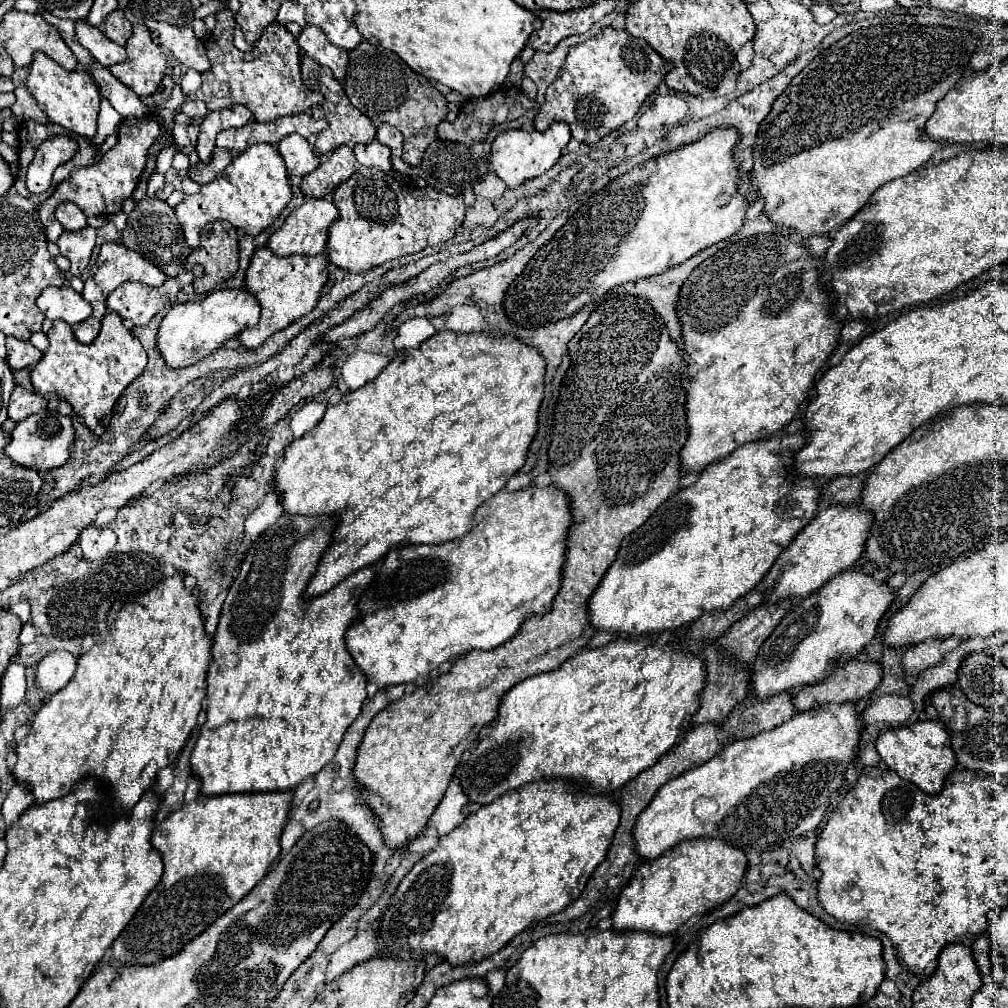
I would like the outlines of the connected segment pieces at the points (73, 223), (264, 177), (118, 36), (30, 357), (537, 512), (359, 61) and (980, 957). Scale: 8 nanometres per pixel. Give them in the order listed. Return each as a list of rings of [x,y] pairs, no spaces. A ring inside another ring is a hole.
[[[59,203],[59,207],[55,209],[55,219],[63,225],[65,231],[79,231],[87,225],[83,211],[75,205],[75,203]]]
[[[251,145],[239,153],[233,163],[211,183],[203,185],[199,193],[187,195],[177,207],[175,215],[183,227],[189,247],[199,247],[199,231],[211,221],[229,221],[233,227],[243,229],[249,235],[257,235],[267,229],[291,201],[291,185],[287,179],[283,157],[275,145]]]
[[[117,9],[105,19],[105,23],[99,27],[99,31],[105,33],[109,39],[117,41],[119,45],[125,45],[125,41],[131,37],[131,23],[127,21],[123,9]]]
[[[7,337],[7,363],[13,371],[37,365],[41,355],[43,353],[37,347],[33,347],[29,341]]]
[[[525,487],[519,491],[499,491],[497,495],[493,495],[481,509],[483,519],[473,527],[473,531],[469,531],[467,535],[447,541],[447,543],[439,543],[439,545],[407,545],[403,549],[393,549],[385,555],[381,567],[377,569],[371,585],[359,595],[357,601],[357,609],[359,609],[359,617],[357,621],[347,629],[345,633],[345,641],[347,641],[347,649],[355,661],[355,665],[363,671],[363,675],[373,681],[379,689],[385,689],[389,685],[401,685],[401,683],[413,683],[417,677],[427,677],[431,671],[439,669],[441,663],[451,661],[451,657],[463,655],[467,651],[473,649],[495,649],[499,645],[503,645],[507,639],[511,639],[521,623],[529,617],[529,615],[543,615],[549,611],[551,601],[555,597],[555,593],[559,591],[561,585],[561,567],[565,563],[565,537],[567,537],[567,529],[571,525],[571,513],[569,509],[569,499],[563,491],[555,489],[555,487]]]
[[[361,41],[349,53],[345,93],[373,123],[389,123],[403,133],[403,161],[411,167],[417,167],[423,161],[425,149],[437,139],[437,125],[447,117],[447,99],[423,75],[411,71],[393,51],[367,41]]]
[[[987,931],[981,935],[981,939],[975,939],[971,949],[973,949],[973,957],[979,965],[979,971],[983,975],[989,975],[991,973],[991,943],[989,943]]]

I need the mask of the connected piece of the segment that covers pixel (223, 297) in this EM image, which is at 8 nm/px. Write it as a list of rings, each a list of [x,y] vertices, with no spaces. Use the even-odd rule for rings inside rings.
[[[223,289],[211,291],[201,301],[189,301],[173,305],[163,317],[157,331],[157,347],[169,367],[189,367],[223,347],[223,343],[231,337],[237,337],[243,329],[255,327],[259,323],[259,303],[245,289]]]

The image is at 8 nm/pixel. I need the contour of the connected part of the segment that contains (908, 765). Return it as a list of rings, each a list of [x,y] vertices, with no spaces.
[[[917,721],[913,725],[891,727],[891,729],[879,731],[875,749],[881,755],[881,761],[889,769],[897,771],[903,779],[919,785],[921,791],[931,793],[931,795],[941,791],[945,775],[957,765],[955,753],[951,751],[949,735],[939,721]]]

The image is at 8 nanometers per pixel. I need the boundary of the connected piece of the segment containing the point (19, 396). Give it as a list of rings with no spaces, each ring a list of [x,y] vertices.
[[[15,387],[15,391],[11,393],[11,401],[9,401],[9,419],[19,423],[23,419],[27,419],[33,413],[41,413],[47,409],[47,399],[39,393],[27,391],[25,387]]]

